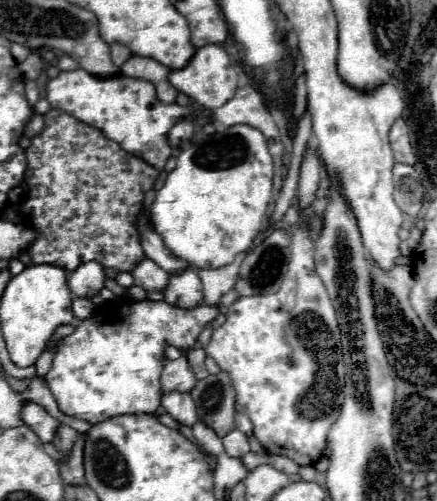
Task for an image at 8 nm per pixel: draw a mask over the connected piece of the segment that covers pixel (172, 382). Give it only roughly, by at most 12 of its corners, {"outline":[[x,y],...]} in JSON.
{"outline":[[186,355],[164,365],[162,393],[192,391],[196,375]]}

